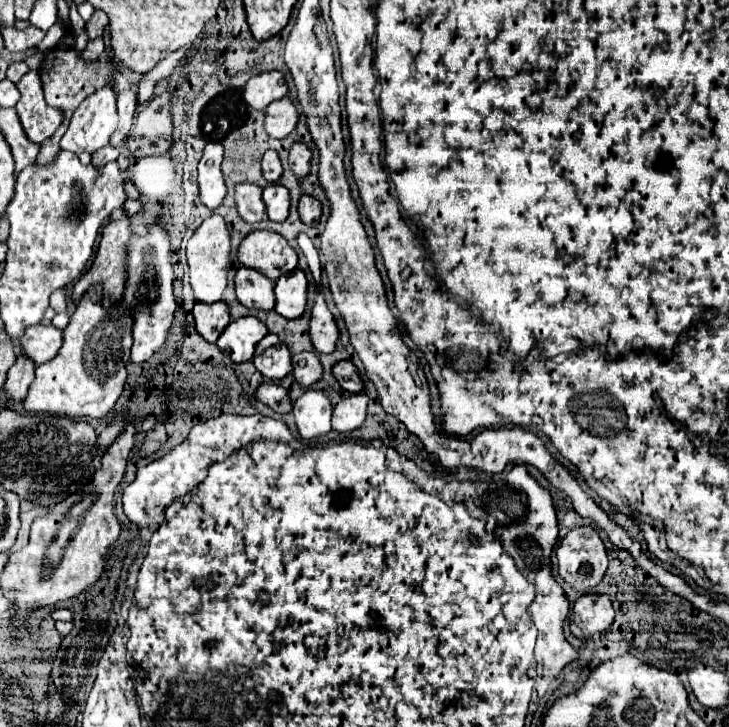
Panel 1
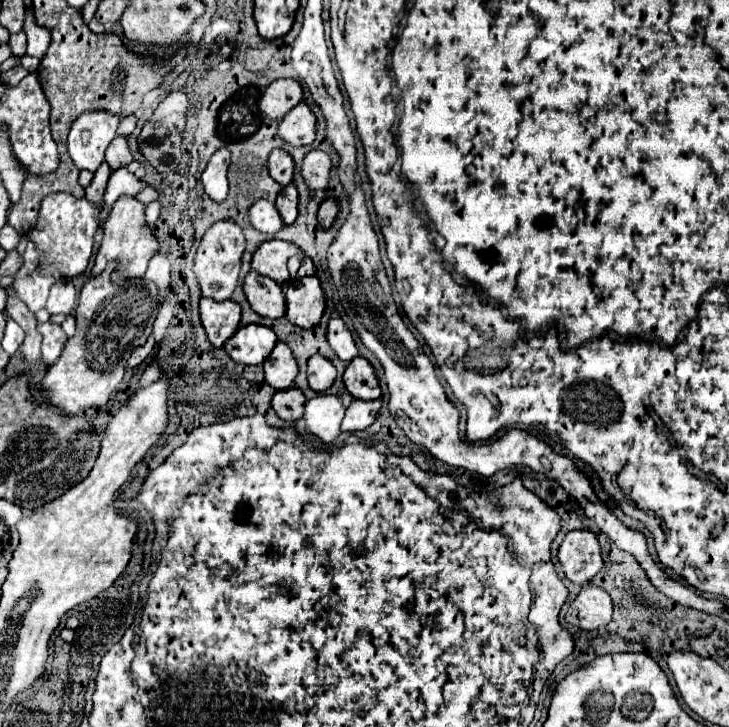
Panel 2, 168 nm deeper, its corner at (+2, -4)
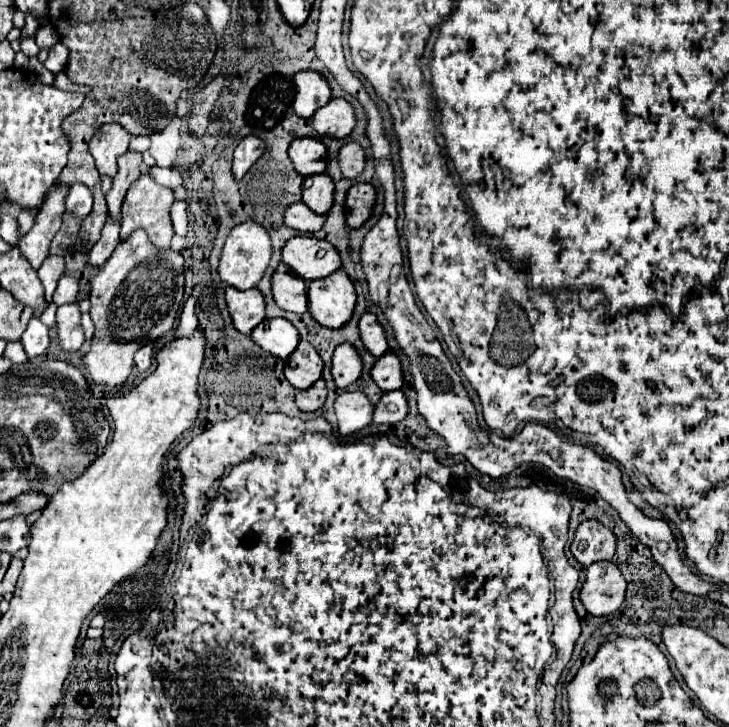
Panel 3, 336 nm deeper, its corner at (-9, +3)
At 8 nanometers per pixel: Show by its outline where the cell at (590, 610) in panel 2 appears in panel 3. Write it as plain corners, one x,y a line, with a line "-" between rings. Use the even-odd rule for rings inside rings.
597,561
587,567
587,579
581,589
581,601
591,615
611,615
625,599
627,581
611,561

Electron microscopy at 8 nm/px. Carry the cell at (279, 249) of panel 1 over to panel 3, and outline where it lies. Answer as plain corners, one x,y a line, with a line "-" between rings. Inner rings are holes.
297,235
291,241
287,241
281,259
305,281
323,279
341,267
341,257
329,241
307,237
307,235

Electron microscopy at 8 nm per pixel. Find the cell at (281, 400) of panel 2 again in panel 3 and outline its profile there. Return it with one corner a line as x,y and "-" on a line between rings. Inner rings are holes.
319,379
311,389
299,391
295,397
297,407
305,413
313,413
313,411
321,409
325,405
325,401
327,401
327,387
325,387
323,379

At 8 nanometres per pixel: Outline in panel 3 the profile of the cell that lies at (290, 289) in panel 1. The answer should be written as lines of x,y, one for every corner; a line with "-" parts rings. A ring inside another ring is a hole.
339,269
325,279
309,281
309,313
329,329
341,329
353,315
357,293
347,271

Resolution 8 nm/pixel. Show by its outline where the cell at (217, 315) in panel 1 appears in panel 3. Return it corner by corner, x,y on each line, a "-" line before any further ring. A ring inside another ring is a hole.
227,287
225,299
233,317
233,325
239,333
249,335
255,329
255,325
259,325
265,319
265,299
259,289
239,291
235,287

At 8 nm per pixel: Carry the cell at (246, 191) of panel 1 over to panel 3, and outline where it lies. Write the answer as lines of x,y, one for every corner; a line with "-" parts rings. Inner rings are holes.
295,203
285,211
285,225
301,233
315,233
325,225
325,215
311,211
305,203

